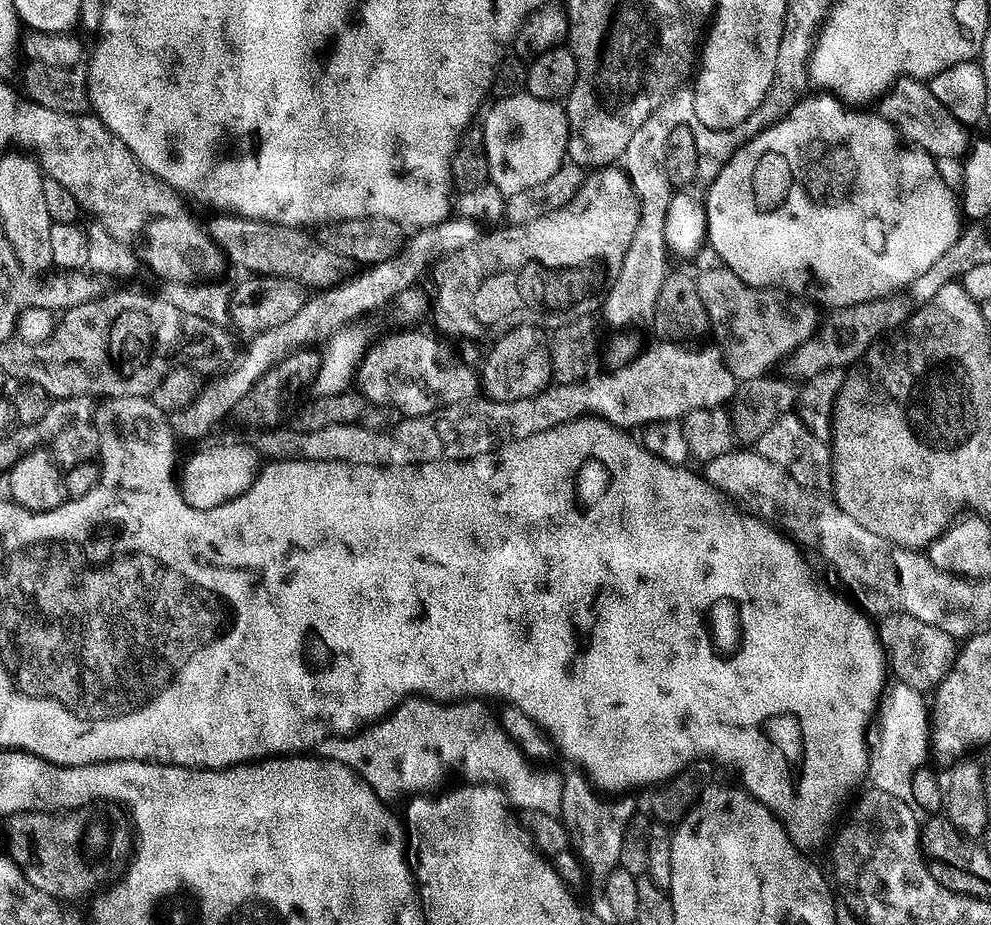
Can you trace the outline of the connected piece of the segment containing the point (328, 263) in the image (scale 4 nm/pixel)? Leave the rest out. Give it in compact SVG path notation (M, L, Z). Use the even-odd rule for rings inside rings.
M216 214L213 217L213 220L206 224L206 231L211 242L227 256L229 261L234 260L252 272L262 272L263 277L283 278L291 280L308 290L323 290L332 288L335 284L341 284L353 275L353 260L338 254L323 243L317 242L315 244L314 241L307 237L309 235L299 228L291 228L281 224L267 224L261 220L248 220L245 216L231 214Z

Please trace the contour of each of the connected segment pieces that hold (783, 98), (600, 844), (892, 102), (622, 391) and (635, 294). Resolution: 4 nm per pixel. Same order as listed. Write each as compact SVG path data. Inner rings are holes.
M790 38L790 54L786 54L788 60L788 72L780 72L780 78L773 80L774 88L769 88L759 106L742 120L735 128L727 130L716 130L703 128L698 135L698 146L700 146L700 157L698 157L698 170L696 180L702 184L712 183L714 178L722 172L726 162L735 154L741 143L756 135L762 129L776 123L786 116L790 109L803 95L805 86L809 85L807 63L811 59L811 52L806 48L806 38Z
M572 770L572 773L564 776L559 815L568 828L571 847L574 852L576 848L581 862L588 867L590 875L597 876L597 881L605 881L611 871L620 864L624 831L628 825L628 819L633 814L634 808L628 798L609 798L601 794L593 787L583 771Z
M907 78L896 81L878 100L878 114L884 120L894 124L897 132L905 141L915 147L929 152L933 158L939 156L963 157L969 151L968 131L965 125L940 105L934 98L927 83L923 80L909 80Z
M668 341L658 342L657 345L647 347L632 360L624 365L615 367L608 376L602 377L594 386L594 395L597 399L597 415L603 420L610 420L616 428L636 430L662 420L683 419L686 413L696 409L717 408L727 405L736 392L738 381L731 370L726 366L723 352L715 345L704 348L686 344L672 344Z
M648 136L630 138L623 154L624 169L630 178L640 205L640 221L634 232L634 238L626 250L622 266L611 277L610 283L602 297L602 318L605 325L609 323L630 325L630 318L649 309L653 293L658 293L666 275L666 247L664 243L664 223L670 197L670 185L664 173L664 160L655 156L656 140ZM666 255L666 256L665 256Z

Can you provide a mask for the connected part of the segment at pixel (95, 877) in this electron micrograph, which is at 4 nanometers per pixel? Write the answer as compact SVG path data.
M80 810L65 815L68 817L63 820L63 815L55 812L22 812L7 821L8 844L12 847L11 859L25 862L33 852L36 864L44 875L44 891L60 898L84 896L91 890L92 884L107 885L108 872L114 871L116 864L123 865L130 856L130 844L127 844L130 832L127 827L118 829L116 840L111 840L107 830L100 824L92 824L86 813Z

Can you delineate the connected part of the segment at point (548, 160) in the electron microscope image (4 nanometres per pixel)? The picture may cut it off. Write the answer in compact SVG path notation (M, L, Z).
M521 90L499 97L496 105L483 113L484 145L489 181L505 197L530 190L566 163L568 154L568 113L563 103L543 100Z

